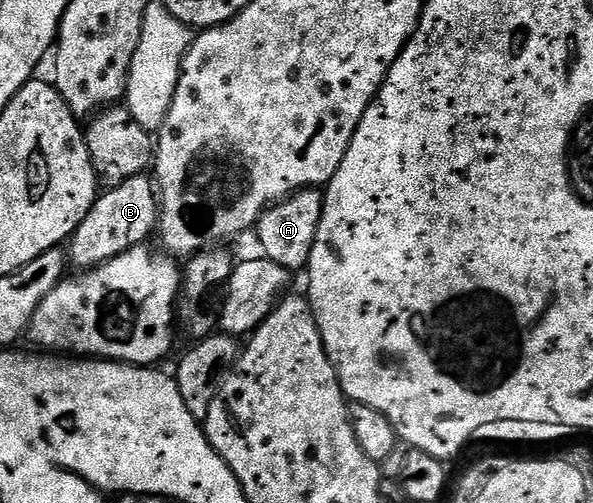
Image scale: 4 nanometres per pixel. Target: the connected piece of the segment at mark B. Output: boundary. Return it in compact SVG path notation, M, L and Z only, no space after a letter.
M149 175L133 176L115 188L106 188L92 206L92 210L80 222L80 226L68 241L68 260L75 269L89 270L108 262L114 256L124 254L129 248L147 243L158 227L158 193Z

